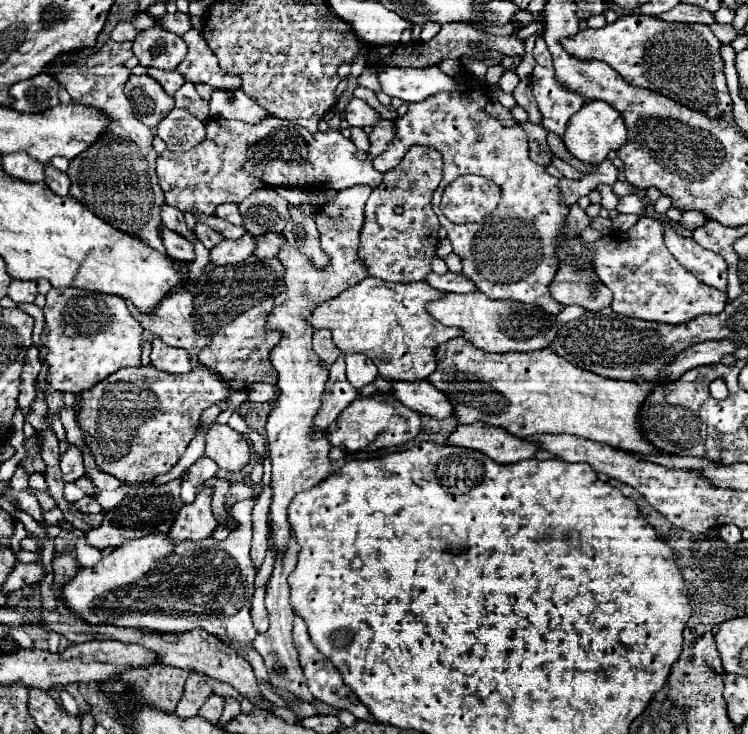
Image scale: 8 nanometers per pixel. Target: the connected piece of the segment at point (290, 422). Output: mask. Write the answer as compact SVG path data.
M351 186L339 190L327 204L321 206L321 212L315 214L317 230L321 236L321 250L327 254L329 262L323 268L313 266L311 258L301 254L289 242L283 242L281 250L277 252L277 260L285 268L285 290L275 298L275 306L267 318L267 330L279 330L281 340L271 350L271 364L279 374L277 388L279 398L277 404L267 420L267 442L269 442L269 458L273 462L273 502L271 502L271 520L273 520L273 542L277 546L277 554L285 552L289 540L289 522L287 522L287 508L291 500L321 480L325 480L331 472L329 450L331 444L325 432L311 434L313 416L321 406L321 396L325 390L325 382L329 378L329 370L321 364L319 356L311 348L313 328L307 326L305 318L311 310L343 292L349 286L355 286L359 280L367 278L367 266L359 262L359 234L363 228L363 208L371 194L369 186Z

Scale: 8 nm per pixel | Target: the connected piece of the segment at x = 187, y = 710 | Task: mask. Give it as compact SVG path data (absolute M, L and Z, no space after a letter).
M193 674L191 680L185 682L185 690L183 696L179 700L179 706L175 710L175 714L179 714L181 718L191 718L199 712L199 706L203 706L203 702L213 694L213 688L205 682L205 676L197 676Z

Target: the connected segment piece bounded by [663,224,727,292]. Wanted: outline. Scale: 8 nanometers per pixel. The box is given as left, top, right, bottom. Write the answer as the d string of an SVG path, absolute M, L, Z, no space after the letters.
M671 224L663 226L663 236L665 236L665 246L669 252L703 284L713 286L721 292L727 292L727 264L725 260L711 252L701 248L693 238L683 238L679 236Z

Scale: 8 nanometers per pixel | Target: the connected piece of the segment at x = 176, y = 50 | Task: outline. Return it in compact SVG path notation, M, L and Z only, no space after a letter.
M155 20L155 26L139 32L137 40L133 42L133 52L139 58L141 66L175 70L187 54L187 44L181 36L163 30L159 26L159 20Z

